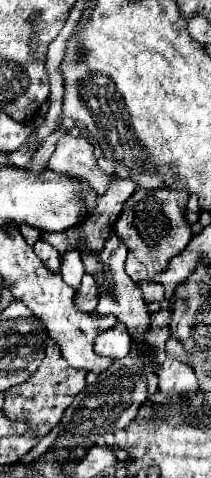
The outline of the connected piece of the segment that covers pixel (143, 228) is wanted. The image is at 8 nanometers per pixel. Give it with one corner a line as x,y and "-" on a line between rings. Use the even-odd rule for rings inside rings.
176,179
176,185
178,185
178,189
166,187
166,189
152,189
152,191
138,187
134,191
134,195
124,203
122,215
118,215
118,219
114,223
114,231
118,233
122,243
128,247
126,273
134,283
140,285
142,295
146,297
146,303
162,303
164,301
164,291
162,291
162,287
158,287
158,283
154,283
154,275
166,271
166,263
170,263
170,259
186,247
190,231
192,231
186,217
184,217
186,203
188,203
188,191
186,191
186,187
182,187
182,183
178,183
178,179

